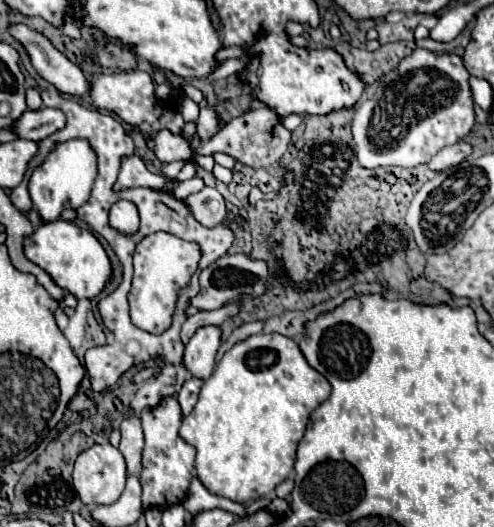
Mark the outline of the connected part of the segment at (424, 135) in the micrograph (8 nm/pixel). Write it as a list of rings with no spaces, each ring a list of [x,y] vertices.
[[[413,50],[395,70],[367,86],[357,102],[351,120],[357,162],[363,168],[413,168],[428,164],[439,150],[463,140],[475,126],[475,102],[469,78],[471,74],[457,54]]]

